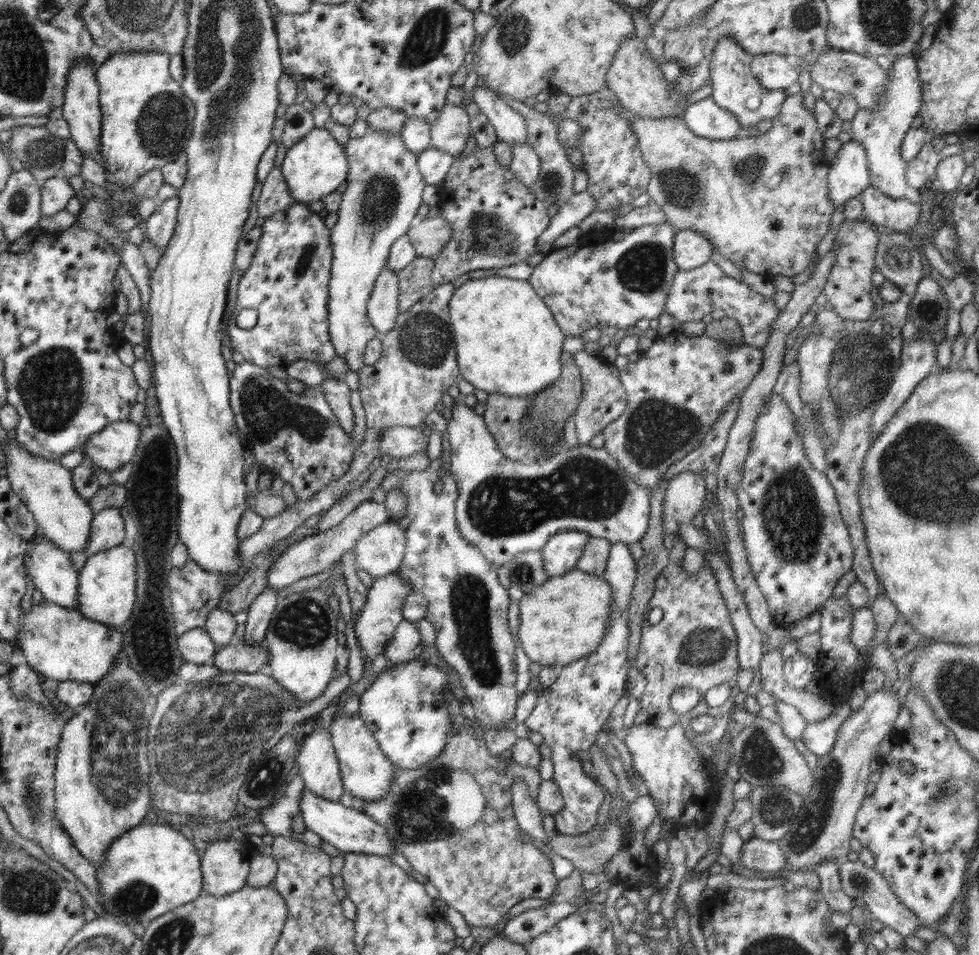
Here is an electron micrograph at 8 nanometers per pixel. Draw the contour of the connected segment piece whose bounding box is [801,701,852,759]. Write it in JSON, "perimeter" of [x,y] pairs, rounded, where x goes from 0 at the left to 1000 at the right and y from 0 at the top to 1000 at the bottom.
{"perimeter":[[[862,734],[846,752],[824,757],[818,771],[821,781],[836,795],[846,790],[852,781],[857,760],[868,750],[869,746],[870,742]]]}

